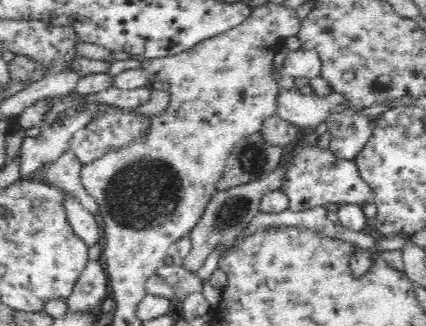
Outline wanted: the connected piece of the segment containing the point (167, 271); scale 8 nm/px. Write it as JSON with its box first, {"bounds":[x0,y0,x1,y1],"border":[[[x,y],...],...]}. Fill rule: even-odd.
{"bounds":[155,265,204,302],"border":[[[164,265],[159,267],[155,273],[171,285],[177,302],[188,297],[188,294],[202,292],[204,289],[204,281],[196,273],[186,271],[182,265]]]}

